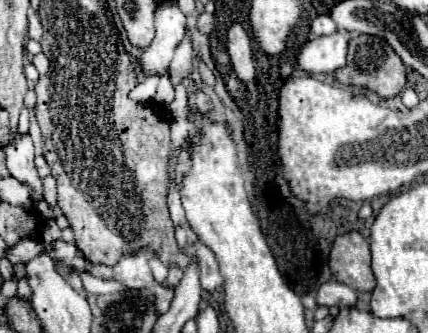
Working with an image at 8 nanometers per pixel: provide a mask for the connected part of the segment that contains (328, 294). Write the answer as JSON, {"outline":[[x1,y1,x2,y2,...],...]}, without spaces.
{"outline":[[330,280,330,282,322,284,318,288,318,294,316,294,318,306,328,306,328,308,330,306,340,306,340,308,354,306,356,298,358,296,350,286,342,284,342,282,336,282,336,280]]}

